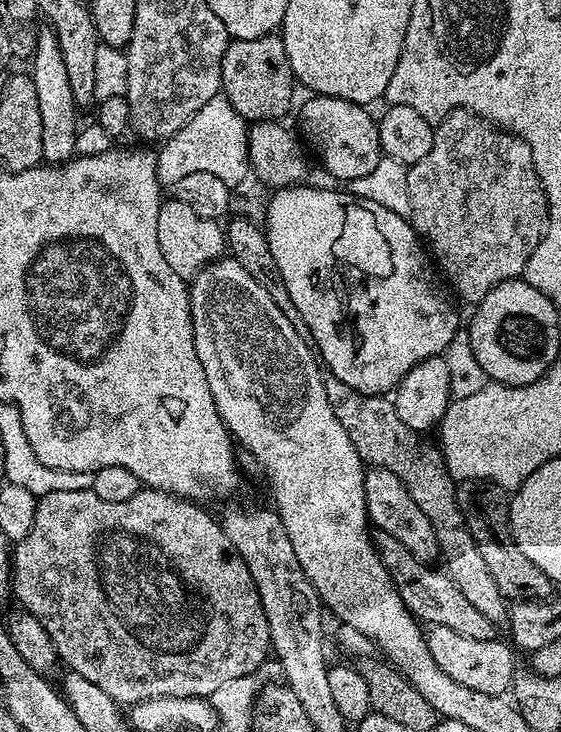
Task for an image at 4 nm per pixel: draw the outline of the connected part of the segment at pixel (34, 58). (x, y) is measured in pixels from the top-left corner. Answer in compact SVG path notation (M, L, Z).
M48 26L41 27L36 51L30 57L30 75L34 91L38 94L38 111L42 117L42 154L49 165L64 164L73 159L76 148L76 113L78 107L74 93L70 90L69 75L66 74L58 38Z

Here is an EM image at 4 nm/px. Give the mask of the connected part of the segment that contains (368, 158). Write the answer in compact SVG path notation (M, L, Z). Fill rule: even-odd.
M312 94L300 108L300 124L304 127L303 139L312 143L314 151L320 155L319 163L334 178L347 182L354 178L362 178L362 174L370 174L374 166L378 166L380 157L380 139L378 123L371 116L369 109L363 104L355 104L349 100L339 100L333 96Z

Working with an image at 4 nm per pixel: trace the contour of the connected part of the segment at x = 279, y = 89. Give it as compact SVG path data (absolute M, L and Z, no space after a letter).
M269 34L249 40L232 40L222 54L222 95L245 122L279 121L292 104L294 77L286 58L286 46L279 35Z

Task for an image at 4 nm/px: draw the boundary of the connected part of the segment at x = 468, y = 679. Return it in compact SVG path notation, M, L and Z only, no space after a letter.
M431 626L427 629L426 635L430 658L434 658L438 670L446 670L446 674L450 674L454 682L491 696L503 696L511 689L512 678L518 671L518 665L512 657L513 649L507 643L504 645L503 639L462 638L462 634L446 626Z

